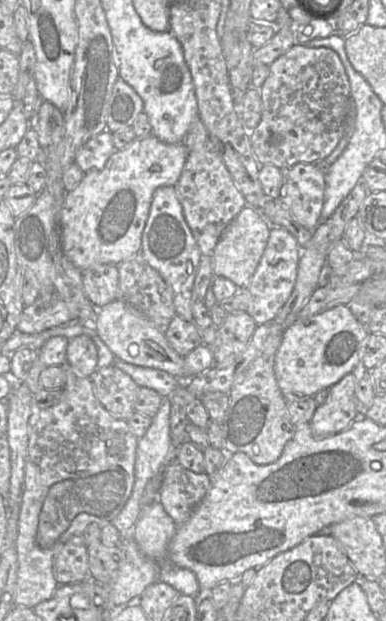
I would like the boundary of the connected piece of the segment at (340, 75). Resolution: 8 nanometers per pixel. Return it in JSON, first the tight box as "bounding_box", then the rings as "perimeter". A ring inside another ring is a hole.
{"bounding_box":[249,45,351,168],"perimeter":[[[293,45],[269,66],[268,77],[259,90],[263,103],[262,116],[257,127],[249,130],[249,138],[260,166],[272,164],[286,168],[297,163],[324,160],[346,135],[346,121],[351,114],[350,83],[344,65],[334,50]]]}

